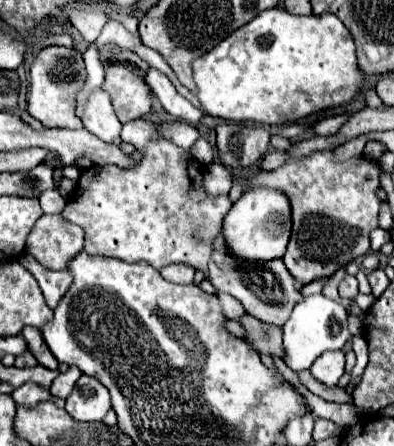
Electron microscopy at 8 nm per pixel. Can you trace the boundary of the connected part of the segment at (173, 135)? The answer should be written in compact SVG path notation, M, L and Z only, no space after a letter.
M173 121L173 123L159 123L159 137L173 141L175 145L183 147L183 149L191 149L191 145L199 139L199 131L183 121Z

